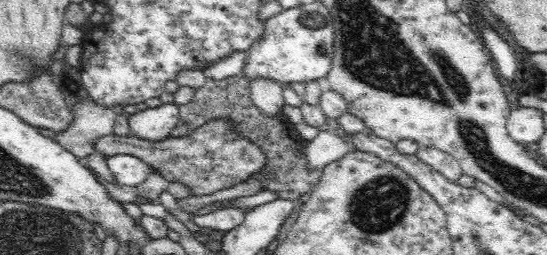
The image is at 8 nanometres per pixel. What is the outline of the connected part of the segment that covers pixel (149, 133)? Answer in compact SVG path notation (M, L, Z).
M163 103L157 108L145 107L129 116L131 130L141 139L161 140L171 134L181 120L180 105Z

